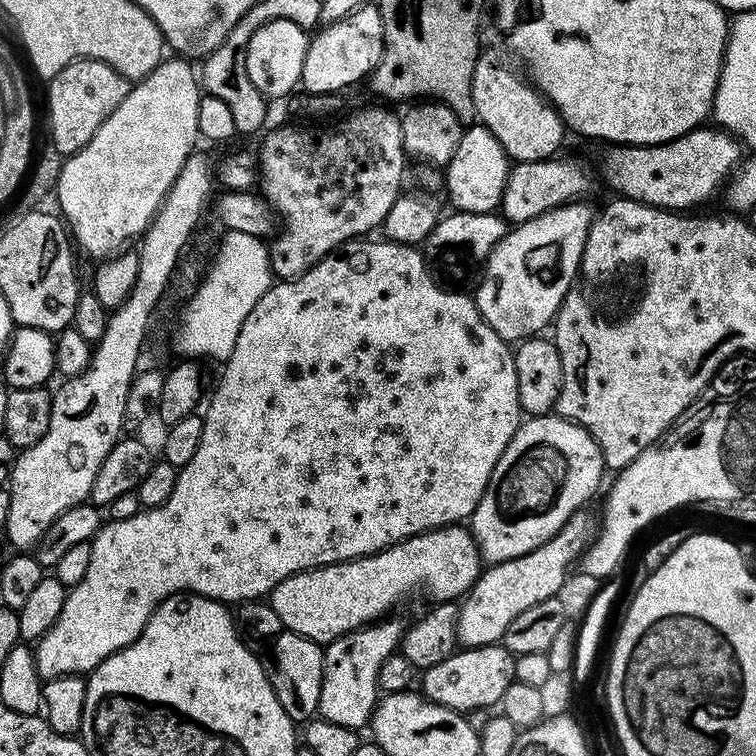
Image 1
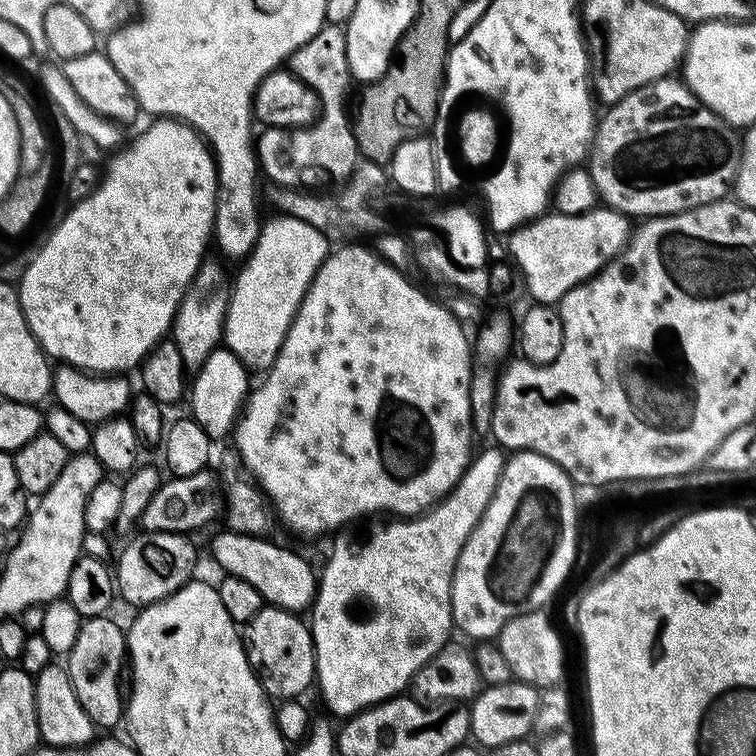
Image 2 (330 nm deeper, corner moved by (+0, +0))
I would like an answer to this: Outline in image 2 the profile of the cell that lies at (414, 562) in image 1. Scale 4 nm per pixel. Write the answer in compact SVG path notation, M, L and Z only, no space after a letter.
M221 530L212 540L212 556L221 573L250 582L250 586L254 586L254 590L258 590L264 599L265 605L297 614L307 613L316 598L317 569L312 569L298 553L272 542L271 539L248 536L244 532Z

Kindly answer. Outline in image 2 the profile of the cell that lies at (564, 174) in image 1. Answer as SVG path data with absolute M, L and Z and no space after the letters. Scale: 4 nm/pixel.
M665 78L650 82L648 85L642 86L640 89L634 90L632 93L626 94L624 98L611 105L599 117L596 125L596 135L592 141L590 155L586 161L586 167L589 176L592 177L594 186L596 187L597 197L607 207L620 213L624 213L629 218L651 218L654 216L673 216L675 212L685 212L691 208L697 208L703 204L709 204L715 200L725 199L729 195L730 189L733 187L736 179L736 167L740 164L741 145L738 143L737 133L731 124L722 119L718 114L714 114L714 110L710 110L704 103L696 97L683 79Z

